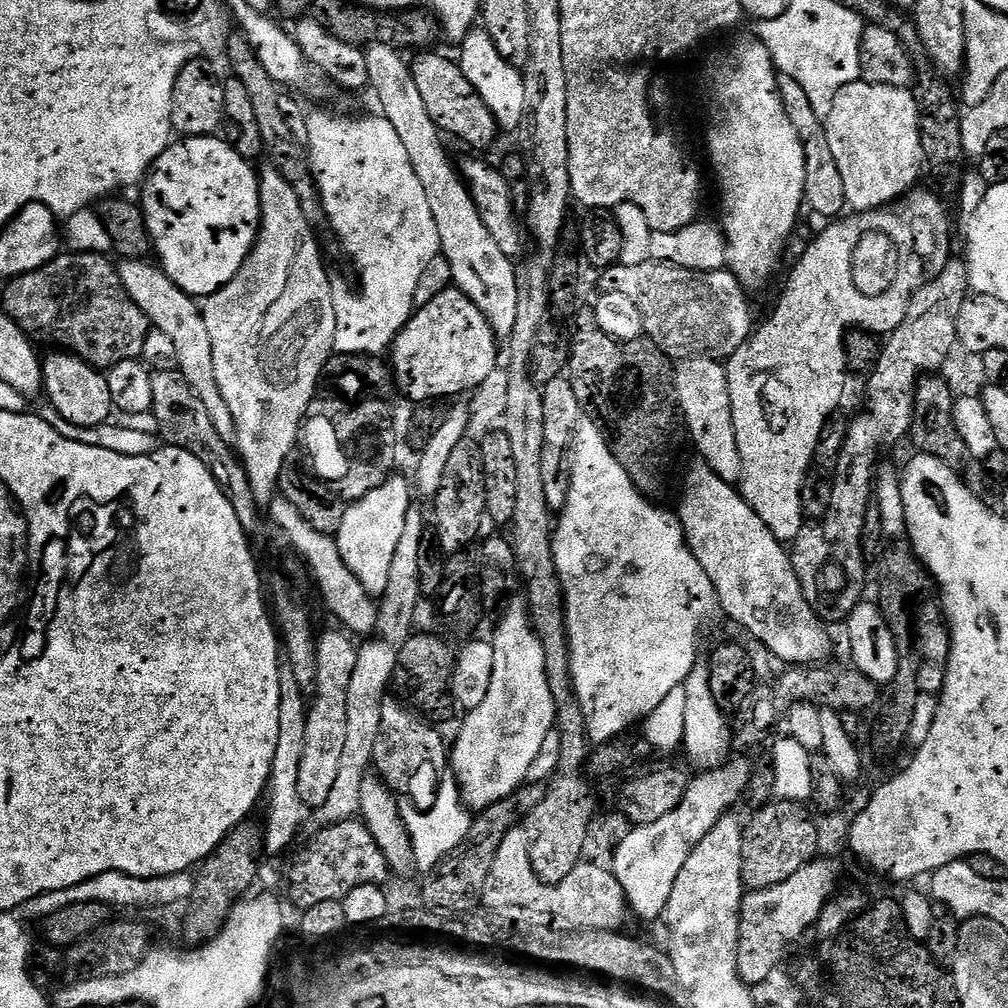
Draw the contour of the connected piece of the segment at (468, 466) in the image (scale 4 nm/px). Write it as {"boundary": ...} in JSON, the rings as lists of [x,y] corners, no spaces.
{"boundary":[[[465,438],[454,446],[450,462],[446,462],[446,474],[442,474],[442,486],[434,498],[436,504],[436,525],[434,531],[445,554],[460,554],[486,524],[486,486],[482,470],[482,454],[475,439]]]}

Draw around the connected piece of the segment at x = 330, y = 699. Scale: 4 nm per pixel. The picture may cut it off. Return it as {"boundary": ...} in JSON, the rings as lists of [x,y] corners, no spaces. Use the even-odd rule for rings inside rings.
{"boundary":[[[347,631],[320,632],[316,642],[316,687],[311,697],[306,722],[306,750],[302,750],[302,766],[298,766],[298,795],[310,810],[321,808],[334,790],[338,766],[342,763],[342,746],[346,742],[346,693],[350,691],[350,677],[354,674],[357,645]]]}

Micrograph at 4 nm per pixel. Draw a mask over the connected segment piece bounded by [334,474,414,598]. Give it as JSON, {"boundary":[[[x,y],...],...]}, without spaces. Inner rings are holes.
{"boundary":[[[399,474],[385,484],[370,490],[360,500],[353,500],[345,507],[342,526],[334,537],[346,566],[354,574],[365,592],[373,598],[384,595],[390,578],[390,562],[394,562],[394,550],[402,538],[402,526],[406,526],[406,514],[414,506],[413,489]]]}

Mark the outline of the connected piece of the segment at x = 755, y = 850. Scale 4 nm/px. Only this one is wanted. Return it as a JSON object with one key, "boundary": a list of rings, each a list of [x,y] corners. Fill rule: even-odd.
{"boundary":[[[773,799],[759,811],[751,813],[752,821],[743,825],[742,878],[745,889],[757,892],[778,882],[786,882],[790,874],[798,874],[802,866],[817,859],[820,832],[816,824],[804,813],[805,805],[794,800]]]}

